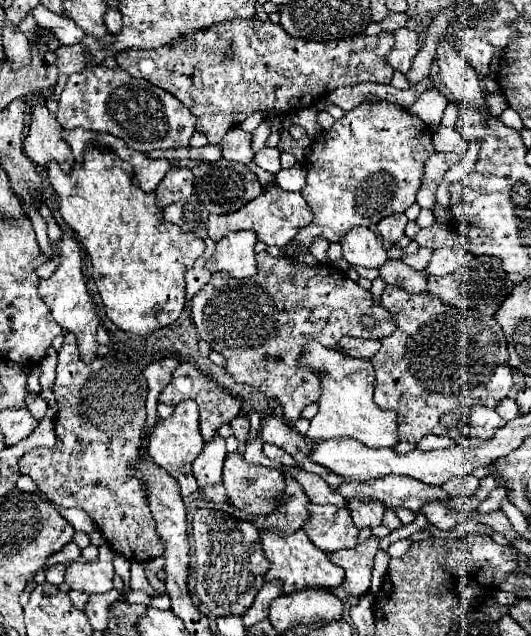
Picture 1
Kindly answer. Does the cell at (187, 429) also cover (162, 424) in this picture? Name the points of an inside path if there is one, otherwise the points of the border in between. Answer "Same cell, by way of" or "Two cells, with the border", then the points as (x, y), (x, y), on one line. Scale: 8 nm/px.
Same cell, by way of (174, 430)

